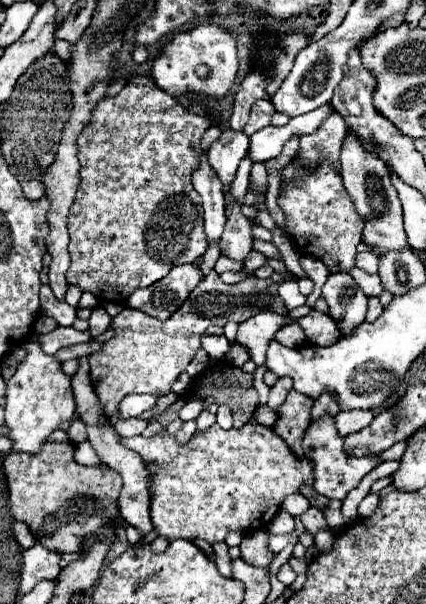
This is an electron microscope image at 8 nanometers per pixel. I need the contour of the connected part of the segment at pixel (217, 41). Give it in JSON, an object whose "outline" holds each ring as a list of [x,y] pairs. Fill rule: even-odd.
{"outline":[[[202,22],[192,30],[176,34],[172,42],[168,42],[166,48],[152,62],[154,84],[172,98],[188,94],[188,96],[206,96],[220,100],[230,92],[236,78],[236,70],[238,70],[236,36],[230,30],[212,22]],[[200,64],[206,64],[210,68],[210,74],[204,78],[196,74],[196,68]]]}

